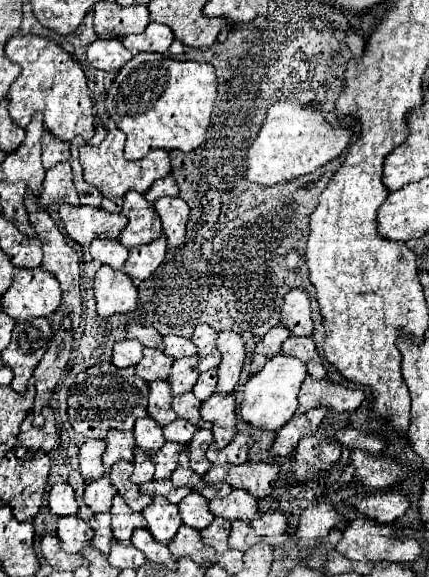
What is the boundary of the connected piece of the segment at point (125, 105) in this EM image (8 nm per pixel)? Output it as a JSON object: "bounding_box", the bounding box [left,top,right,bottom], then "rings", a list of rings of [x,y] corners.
{"bounding_box":[107,54,217,160],"rings":[[[137,54],[115,76],[107,92],[109,118],[125,132],[125,158],[141,160],[155,148],[195,150],[203,144],[217,96],[215,68],[207,62],[173,60],[161,54]]]}

